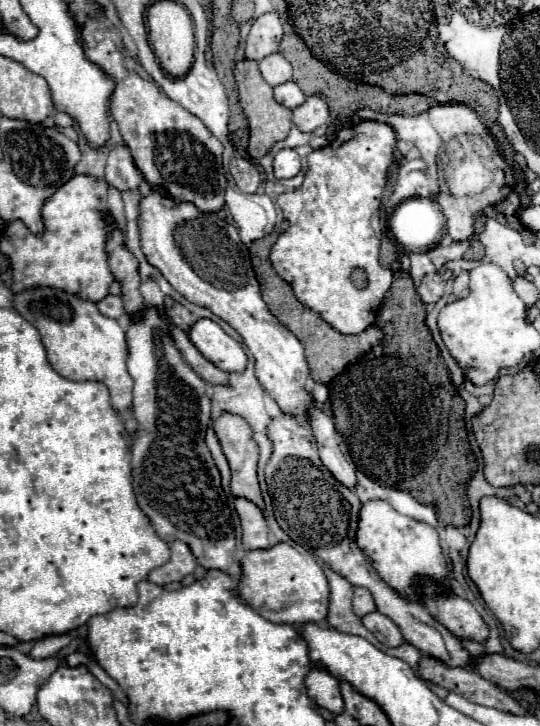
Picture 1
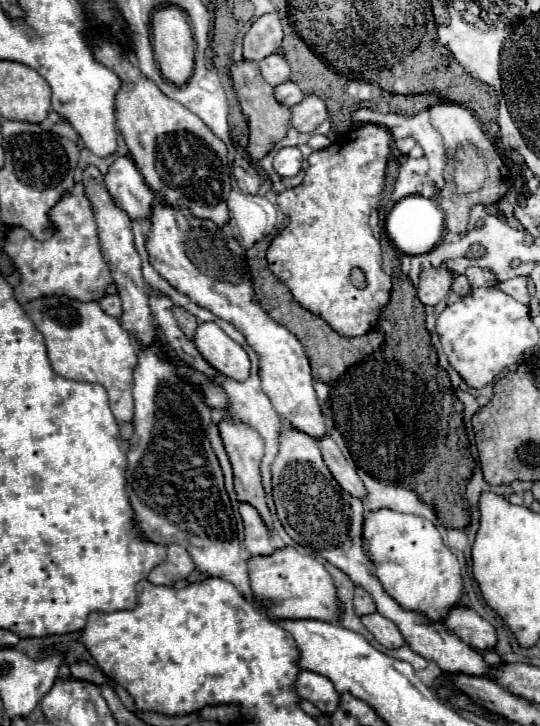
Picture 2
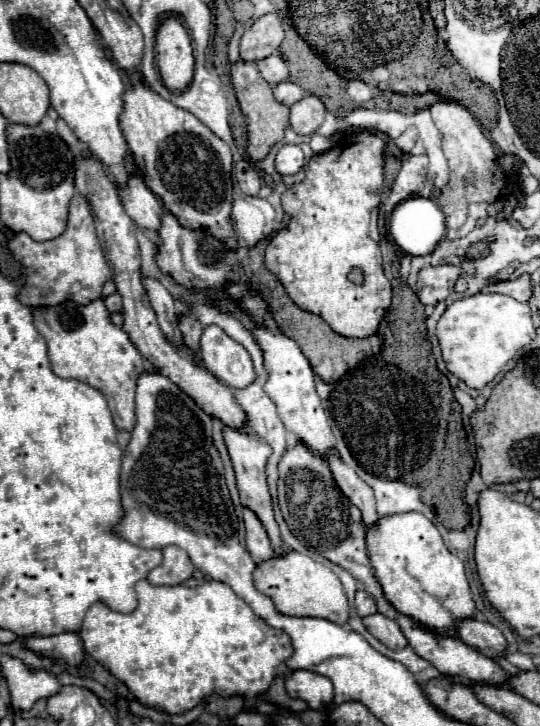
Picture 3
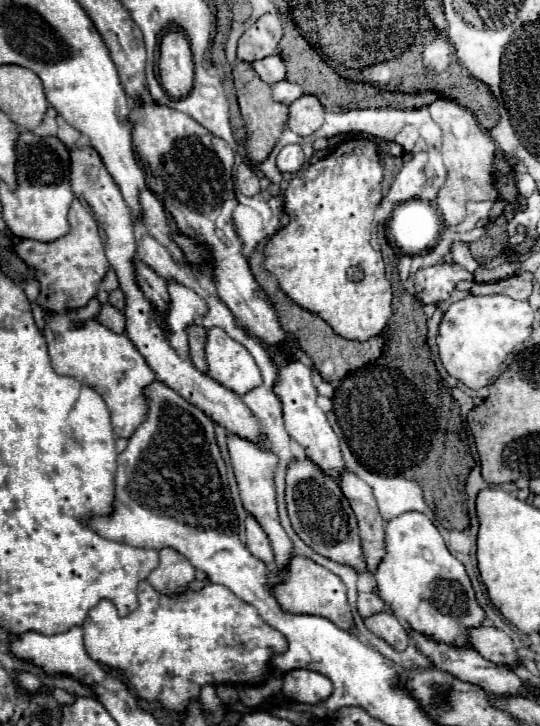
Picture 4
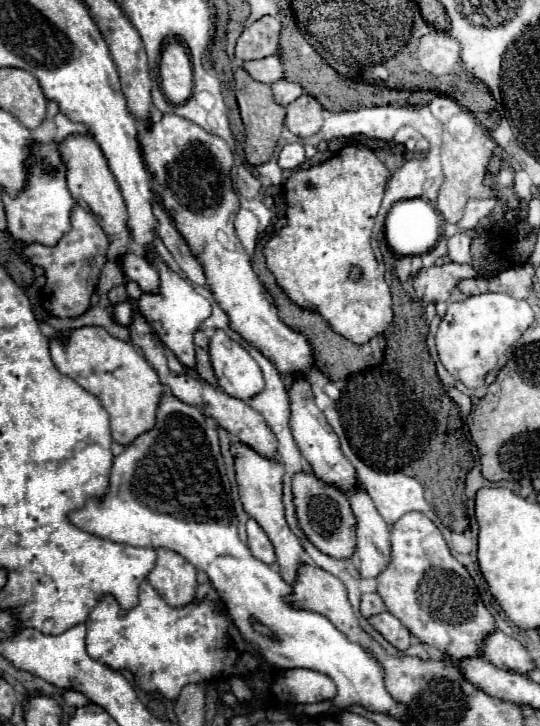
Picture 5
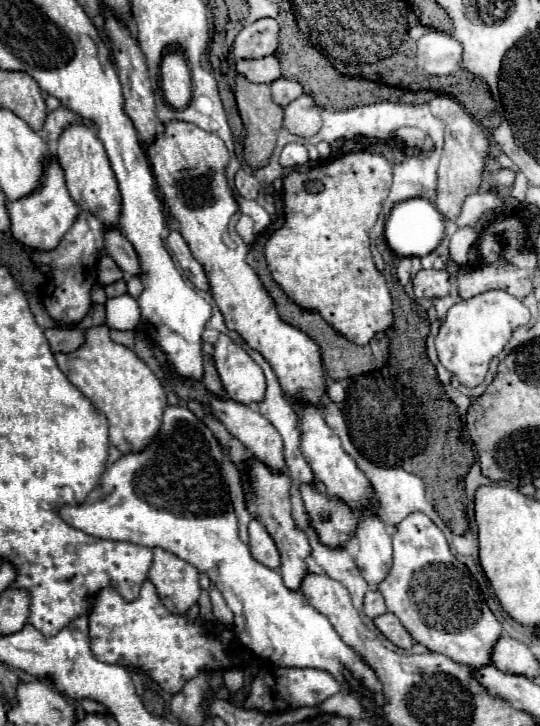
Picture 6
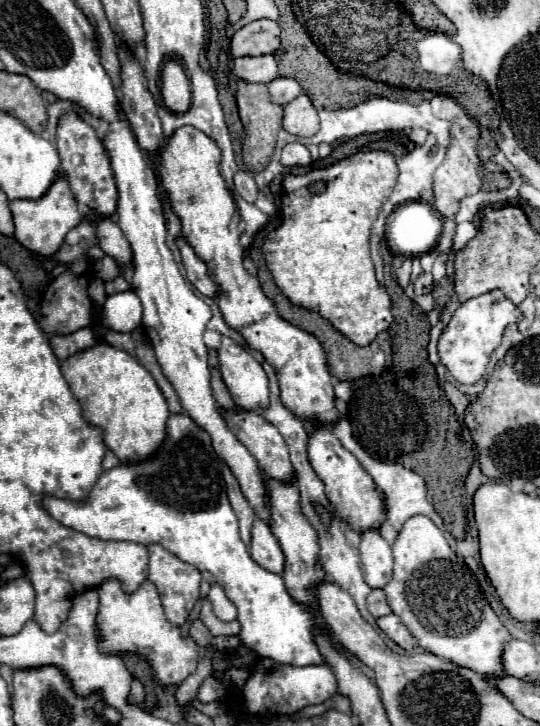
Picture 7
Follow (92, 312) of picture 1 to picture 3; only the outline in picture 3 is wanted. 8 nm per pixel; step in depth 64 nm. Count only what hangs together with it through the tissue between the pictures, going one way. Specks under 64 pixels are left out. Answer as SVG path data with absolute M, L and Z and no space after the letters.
M92 300L86 306L64 302L48 308L34 308L36 330L48 344L52 370L60 378L76 378L100 390L110 406L118 430L132 430L136 424L136 376L144 372L146 362L130 342L128 334L110 322L110 314L102 300Z

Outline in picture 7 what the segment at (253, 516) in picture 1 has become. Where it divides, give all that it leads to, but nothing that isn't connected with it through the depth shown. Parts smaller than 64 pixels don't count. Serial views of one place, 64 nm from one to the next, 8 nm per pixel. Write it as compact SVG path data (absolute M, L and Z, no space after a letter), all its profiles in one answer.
M256 520L252 526L252 544L250 544L250 556L260 564L262 568L268 568L270 572L282 574L284 572L284 554L280 548L280 542L272 534L270 526L262 520Z

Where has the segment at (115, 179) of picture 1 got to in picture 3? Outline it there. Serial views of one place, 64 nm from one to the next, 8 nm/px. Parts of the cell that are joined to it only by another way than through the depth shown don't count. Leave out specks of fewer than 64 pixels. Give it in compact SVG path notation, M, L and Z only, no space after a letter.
M140 174L132 176L128 180L128 186L124 190L118 188L118 192L128 216L134 220L136 226L158 234L162 226L164 208L162 208L162 202L148 190L142 176Z

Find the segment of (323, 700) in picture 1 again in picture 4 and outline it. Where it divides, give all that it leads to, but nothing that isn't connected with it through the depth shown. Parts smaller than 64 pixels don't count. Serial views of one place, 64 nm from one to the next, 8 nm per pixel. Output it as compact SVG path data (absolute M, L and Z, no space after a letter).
M290 670L284 676L282 694L294 702L316 704L332 694L332 682L312 670Z

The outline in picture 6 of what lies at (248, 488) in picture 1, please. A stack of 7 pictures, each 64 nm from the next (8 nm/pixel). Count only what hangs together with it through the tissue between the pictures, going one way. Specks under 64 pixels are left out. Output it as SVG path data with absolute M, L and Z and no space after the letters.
M252 460L250 466L248 466L248 488L250 488L248 510L250 510L252 516L256 516L266 526L272 540L276 542L278 552L282 556L280 574L284 578L284 584L296 592L296 590L300 590L300 584L302 584L304 576L310 572L308 564L306 564L306 558L312 556L312 546L308 542L308 536L296 526L296 520L292 518L288 474L276 474L270 468L266 468L262 462Z

